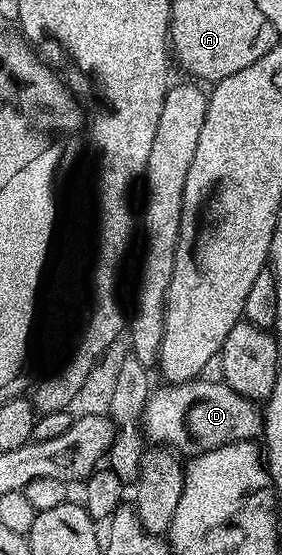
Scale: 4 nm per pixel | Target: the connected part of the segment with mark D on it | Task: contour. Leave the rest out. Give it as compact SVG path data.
M207 377L188 383L172 383L151 390L143 406L140 431L154 445L179 449L188 445L199 452L217 451L226 443L254 441L264 431L264 411L255 400L236 393L225 381L213 383Z

